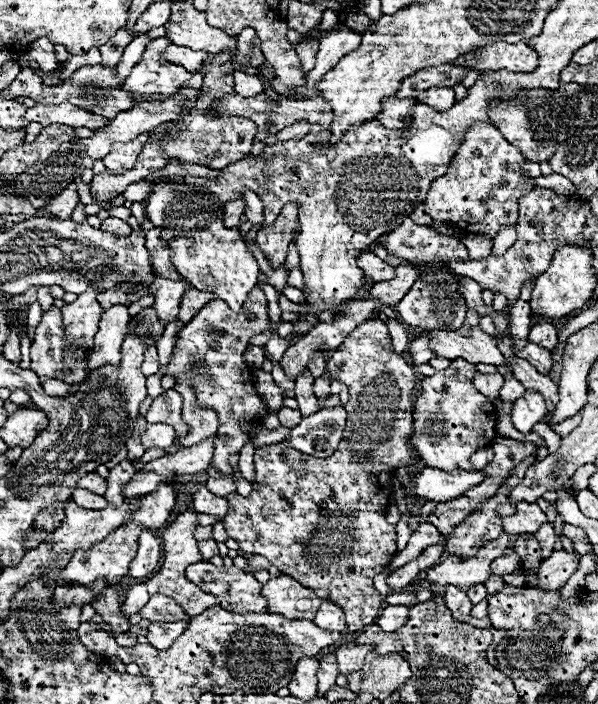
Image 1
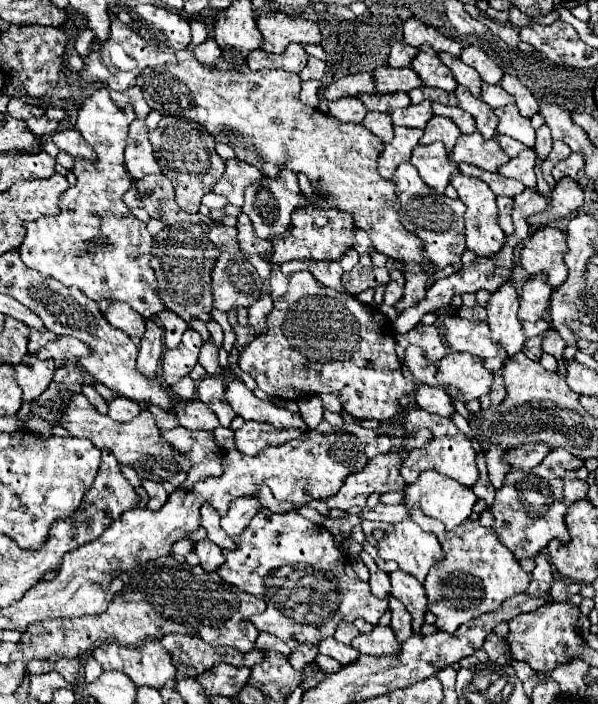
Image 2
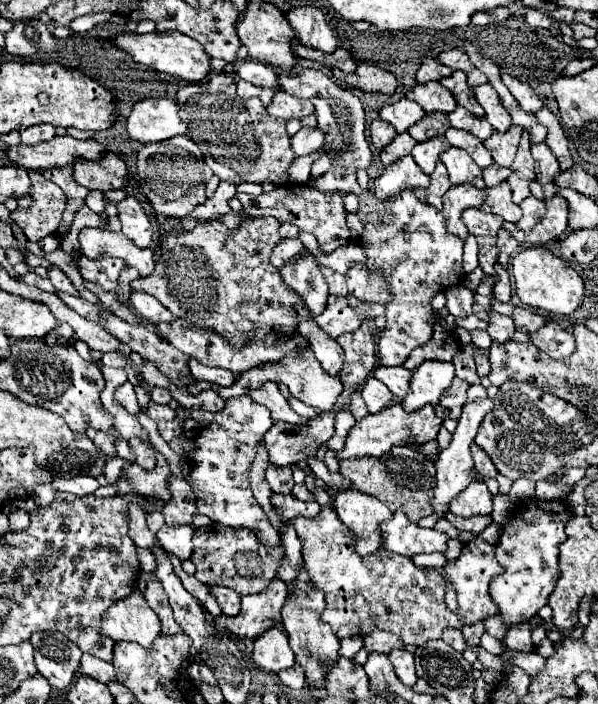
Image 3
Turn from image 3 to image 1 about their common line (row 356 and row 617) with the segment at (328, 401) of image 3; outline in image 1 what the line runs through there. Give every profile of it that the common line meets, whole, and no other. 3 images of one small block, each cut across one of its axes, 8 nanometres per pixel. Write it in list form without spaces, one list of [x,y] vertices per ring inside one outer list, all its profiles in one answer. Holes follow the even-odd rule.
[[[280,576],[266,582],[266,598],[270,614],[280,614],[292,620],[314,620],[316,610],[322,604],[314,590],[304,588],[290,576]]]

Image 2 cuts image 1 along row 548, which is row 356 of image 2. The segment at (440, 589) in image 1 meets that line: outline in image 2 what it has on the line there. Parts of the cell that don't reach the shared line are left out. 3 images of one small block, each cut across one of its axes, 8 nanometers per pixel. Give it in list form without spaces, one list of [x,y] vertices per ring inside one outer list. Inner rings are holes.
[[[447,316],[442,324],[444,342],[450,352],[470,352],[484,362],[488,370],[500,370],[506,352],[492,344],[486,322],[468,322],[459,316]]]

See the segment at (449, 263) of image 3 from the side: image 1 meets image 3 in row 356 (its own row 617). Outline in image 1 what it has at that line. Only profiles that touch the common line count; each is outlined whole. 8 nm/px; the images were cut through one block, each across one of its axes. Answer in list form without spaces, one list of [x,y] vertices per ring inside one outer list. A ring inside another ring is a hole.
[[[388,606],[378,616],[376,624],[384,632],[396,632],[398,628],[402,628],[406,624],[406,620],[408,620],[408,606]]]

